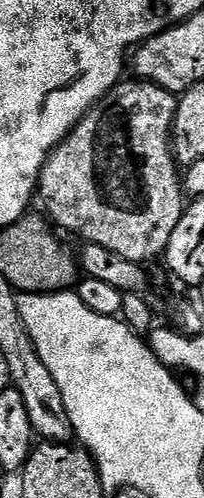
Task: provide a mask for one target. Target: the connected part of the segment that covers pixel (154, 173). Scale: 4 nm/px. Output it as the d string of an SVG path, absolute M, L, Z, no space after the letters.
M122 80L101 99L97 105L92 106L81 118L81 122L72 130L59 145L57 145L49 158L45 161L44 168L41 169L41 181L39 183L39 198L45 201L45 206L49 209L48 217L52 219L58 227L70 230L73 234L85 238L86 243L111 248L111 252L123 256L123 260L131 260L142 264L149 264L152 258L160 259L164 255L167 244L171 240L171 232L175 232L175 224L179 224L183 209L183 178L179 173L177 159L173 156L171 145L171 135L173 132L173 118L177 115L178 95L167 92L147 80Z

